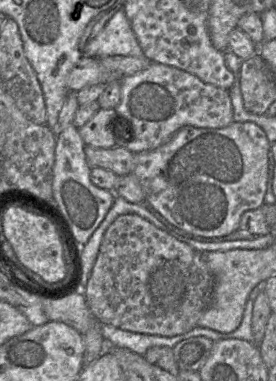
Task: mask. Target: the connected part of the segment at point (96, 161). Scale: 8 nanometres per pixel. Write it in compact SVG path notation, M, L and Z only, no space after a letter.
M85 145L84 151L91 168L104 168L112 171L117 176L131 174L135 168L136 154L122 146L95 148Z

